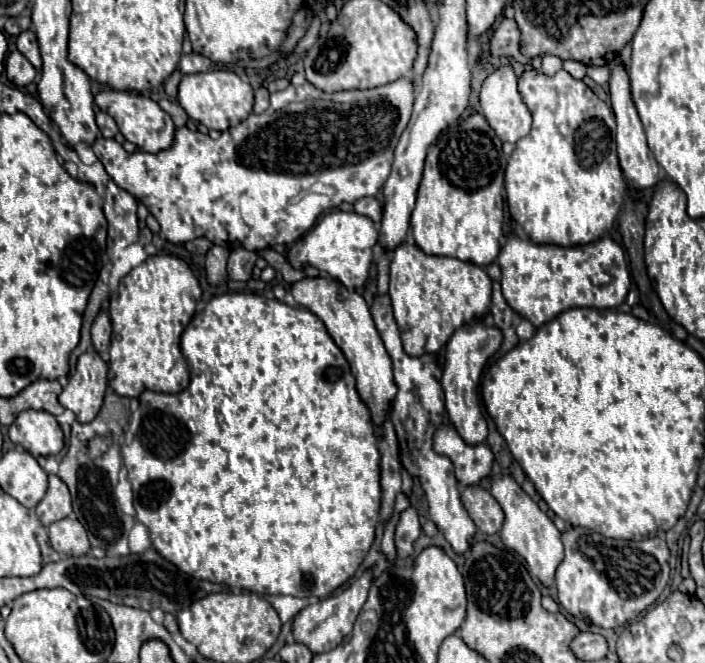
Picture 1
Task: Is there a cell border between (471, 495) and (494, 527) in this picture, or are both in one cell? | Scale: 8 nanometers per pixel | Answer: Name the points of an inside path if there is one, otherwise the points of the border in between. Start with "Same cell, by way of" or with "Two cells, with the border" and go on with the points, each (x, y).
Same cell, by way of (493, 528)

